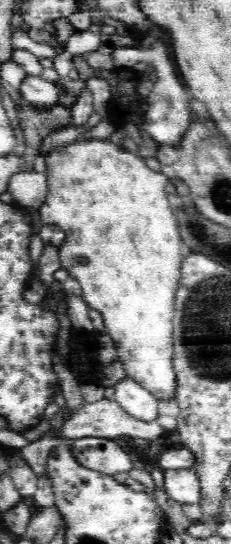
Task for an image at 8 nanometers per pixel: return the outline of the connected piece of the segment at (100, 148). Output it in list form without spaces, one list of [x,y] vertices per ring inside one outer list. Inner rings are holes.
[[[87,139],[75,140],[71,144],[58,146],[49,151],[45,158],[46,179],[48,186],[48,195],[46,201],[42,203],[42,207],[38,209],[40,214],[40,221],[33,226],[33,234],[39,235],[39,230],[43,225],[54,224],[62,231],[68,231],[59,247],[59,258],[61,259],[61,267],[68,271],[69,275],[77,279],[82,287],[82,300],[90,309],[94,309],[102,314],[104,319],[105,330],[115,342],[115,348],[118,352],[118,362],[122,364],[124,372],[126,372],[127,379],[132,379],[135,383],[140,384],[151,395],[166,401],[166,399],[174,399],[176,397],[176,373],[173,365],[174,350],[173,350],[173,320],[174,307],[177,299],[177,292],[179,289],[181,277],[181,265],[183,258],[187,254],[187,250],[183,245],[181,233],[178,227],[178,222],[173,212],[172,206],[168,202],[167,193],[164,190],[168,185],[169,177],[164,175],[161,171],[152,171],[148,168],[146,162],[138,155],[133,153],[126,153],[122,151],[120,146],[112,144],[109,139]]]

